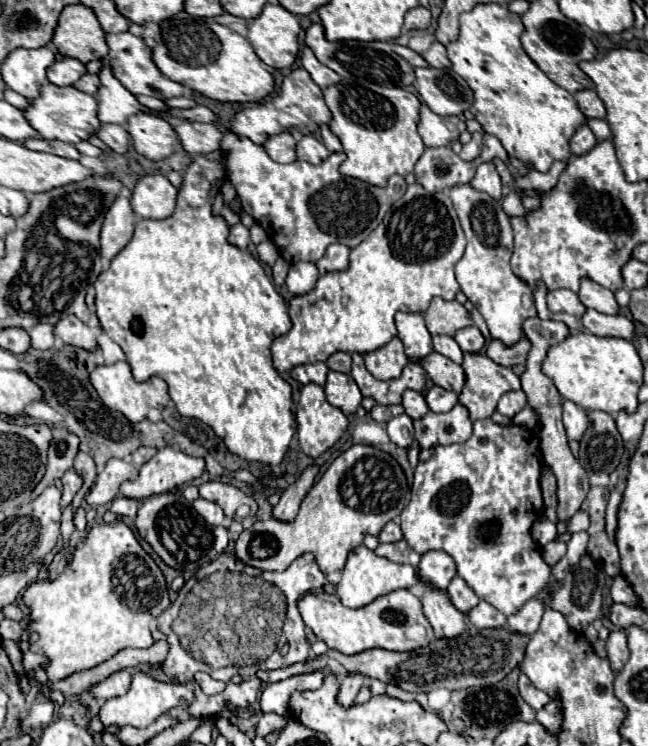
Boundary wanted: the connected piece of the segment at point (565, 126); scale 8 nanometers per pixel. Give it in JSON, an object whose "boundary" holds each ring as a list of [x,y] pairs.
{"boundary":[[[493,2],[477,4],[471,12],[461,14],[461,34],[453,44],[447,46],[447,56],[451,60],[451,70],[455,70],[475,94],[473,106],[469,110],[481,124],[483,132],[497,136],[509,156],[515,156],[517,160],[523,162],[533,162],[537,170],[547,172],[555,160],[565,160],[565,156],[571,156],[569,138],[573,136],[577,126],[581,126],[587,120],[577,108],[573,96],[565,88],[551,82],[533,64],[533,60],[529,60],[521,46],[523,32],[525,26],[521,24],[521,16],[509,12],[507,6]]]}

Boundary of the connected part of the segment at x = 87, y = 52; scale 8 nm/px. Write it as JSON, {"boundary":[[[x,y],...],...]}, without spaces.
{"boundary":[[[83,4],[67,6],[61,12],[51,42],[61,56],[75,58],[83,64],[101,60],[109,52],[101,24],[97,22],[93,10]]]}

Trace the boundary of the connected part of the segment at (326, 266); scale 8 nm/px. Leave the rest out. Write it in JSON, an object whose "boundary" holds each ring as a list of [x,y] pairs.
{"boundary":[[[331,244],[327,248],[327,252],[323,254],[323,258],[319,258],[315,262],[319,274],[327,274],[333,270],[345,270],[349,264],[349,252],[351,252],[351,248],[345,244]]]}

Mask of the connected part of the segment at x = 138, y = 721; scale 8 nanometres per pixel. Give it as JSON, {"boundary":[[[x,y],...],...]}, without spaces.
{"boundary":[[[139,670],[133,674],[133,682],[131,688],[125,696],[117,696],[113,700],[107,700],[101,710],[99,710],[99,718],[105,726],[137,726],[137,728],[145,728],[147,724],[151,724],[157,716],[165,714],[167,710],[175,708],[175,706],[183,706],[189,704],[193,700],[193,692],[183,686],[183,684],[175,684],[175,682],[159,682],[153,676],[149,676],[147,672]]]}

